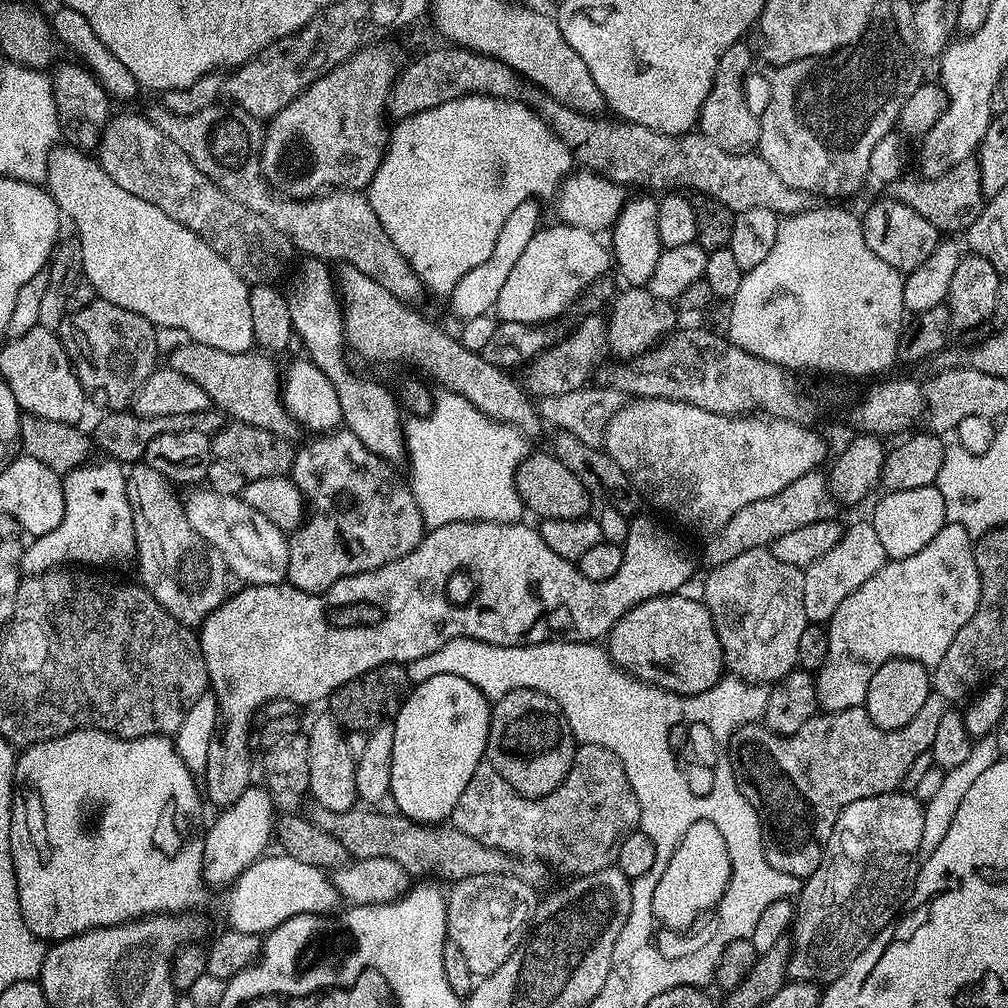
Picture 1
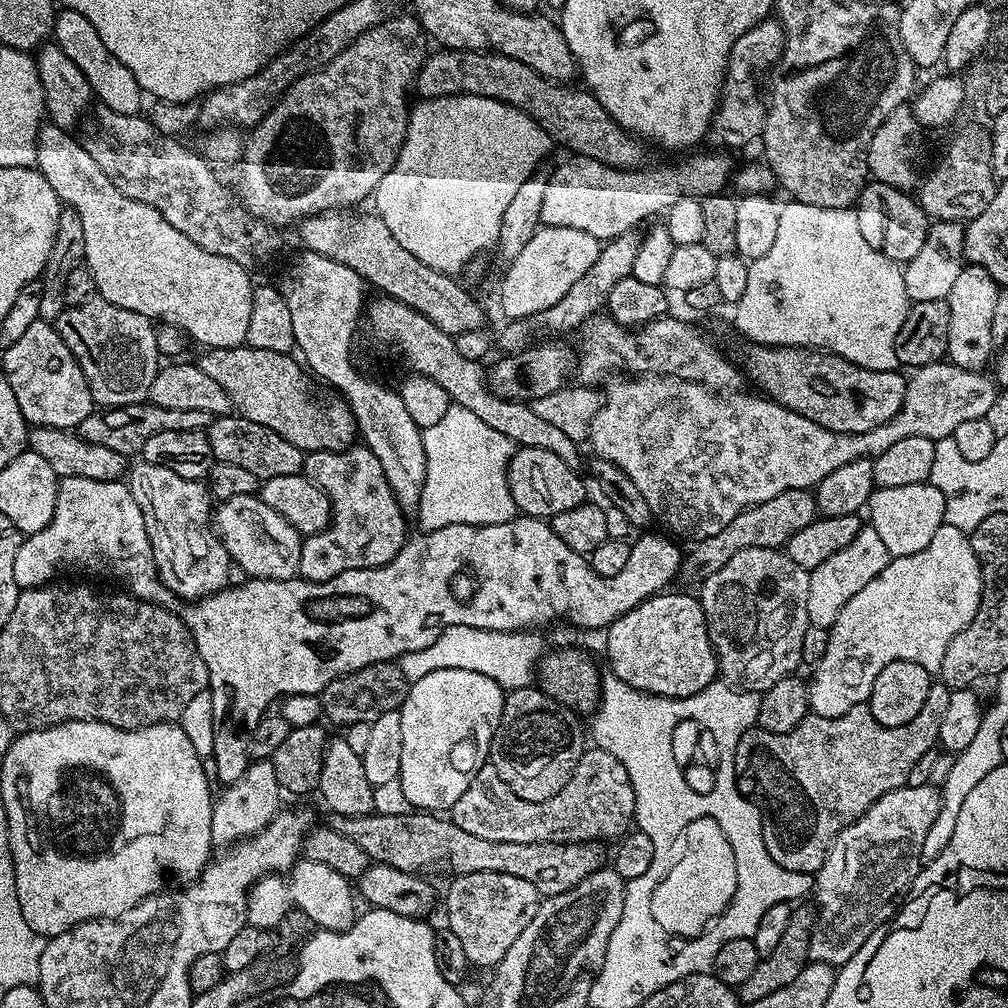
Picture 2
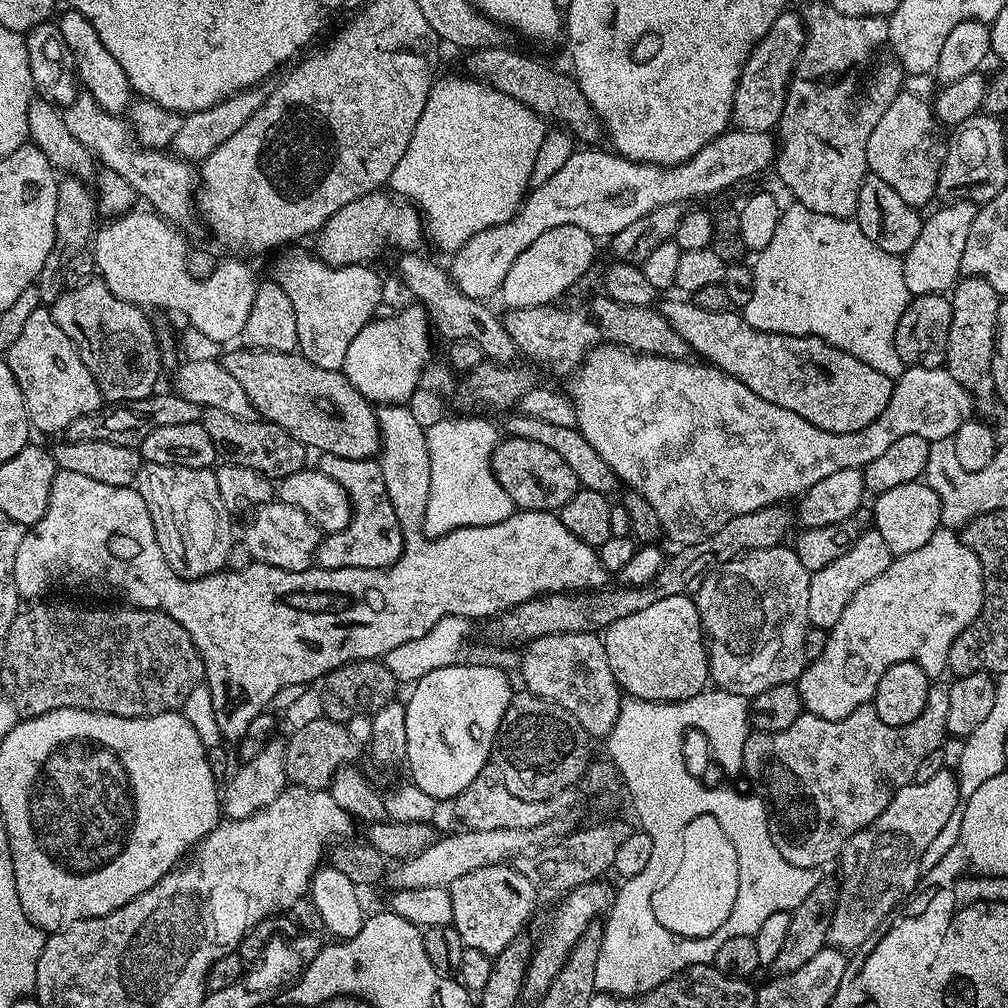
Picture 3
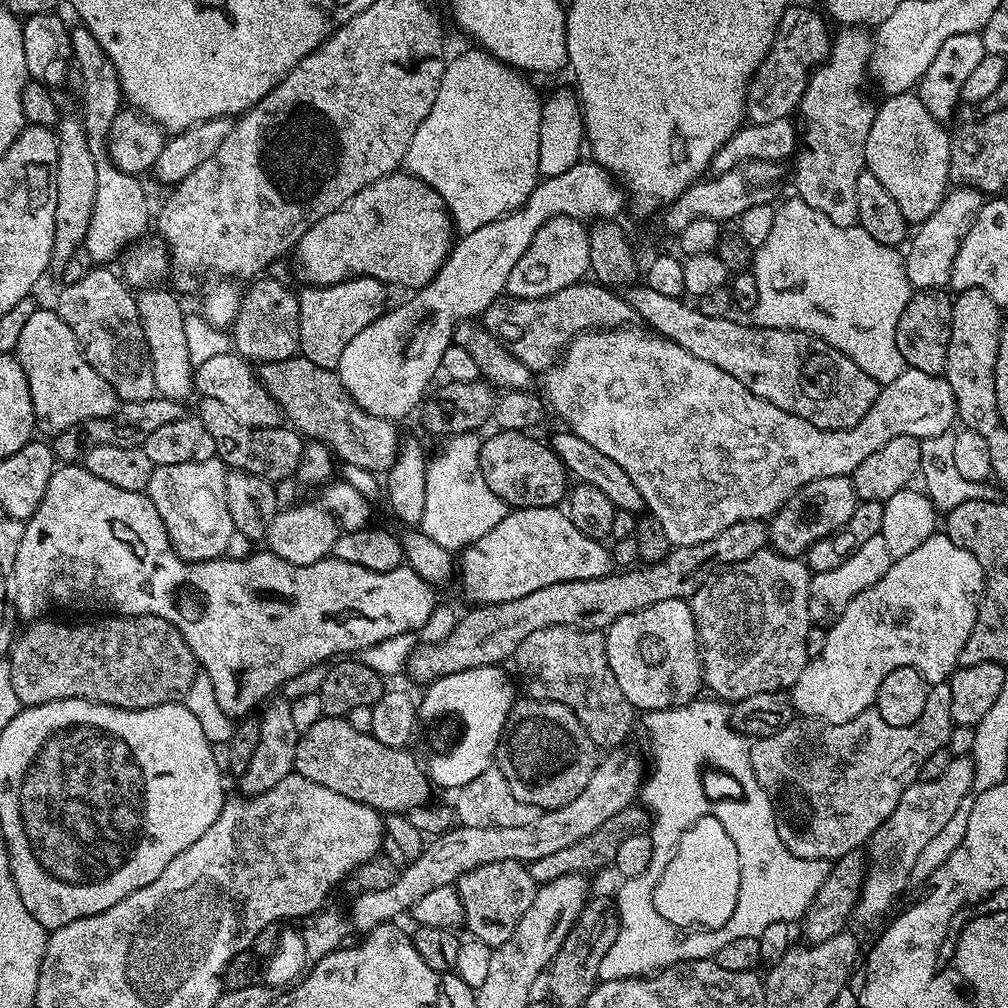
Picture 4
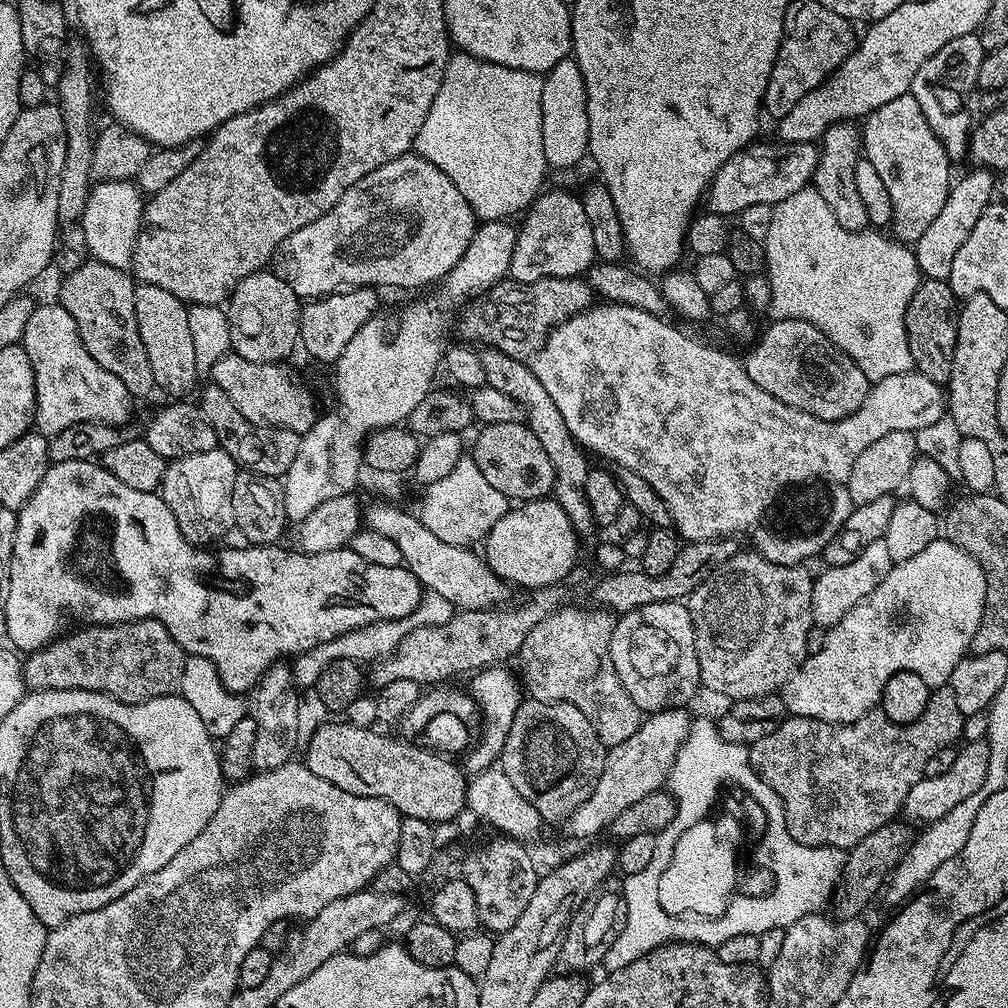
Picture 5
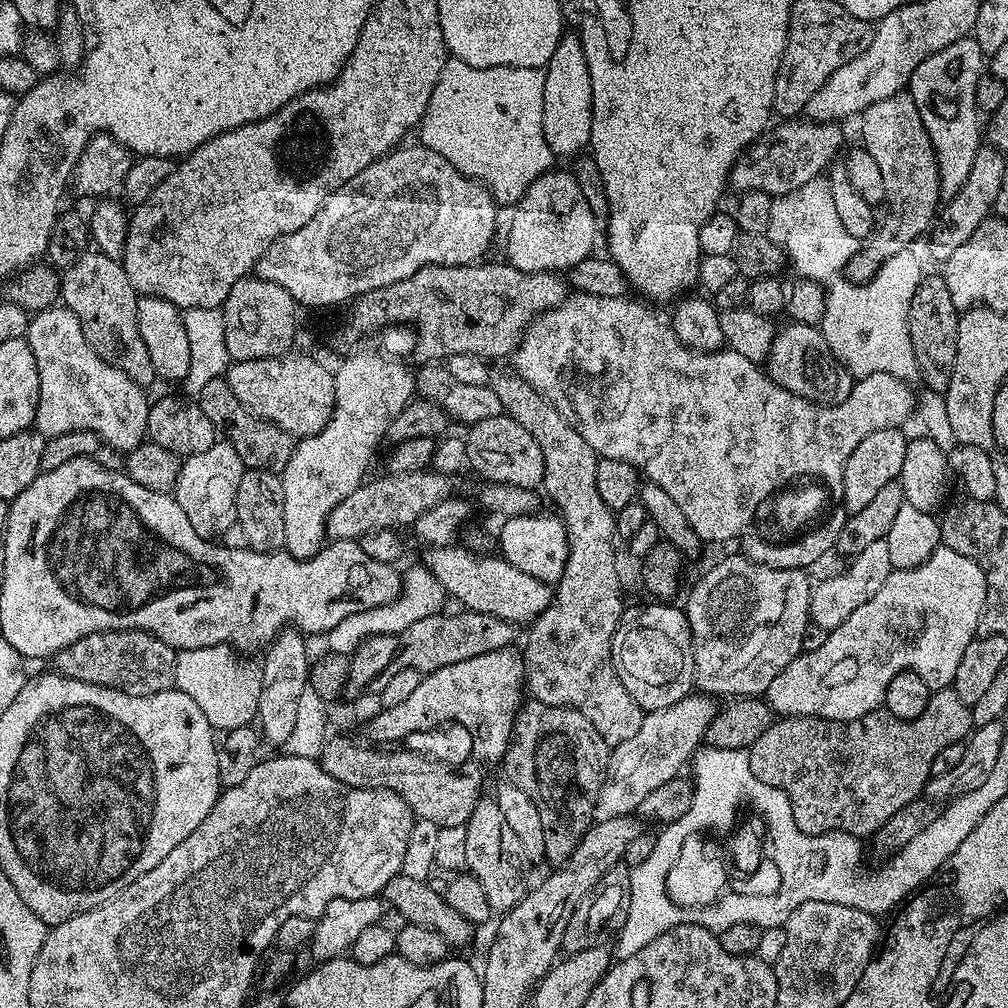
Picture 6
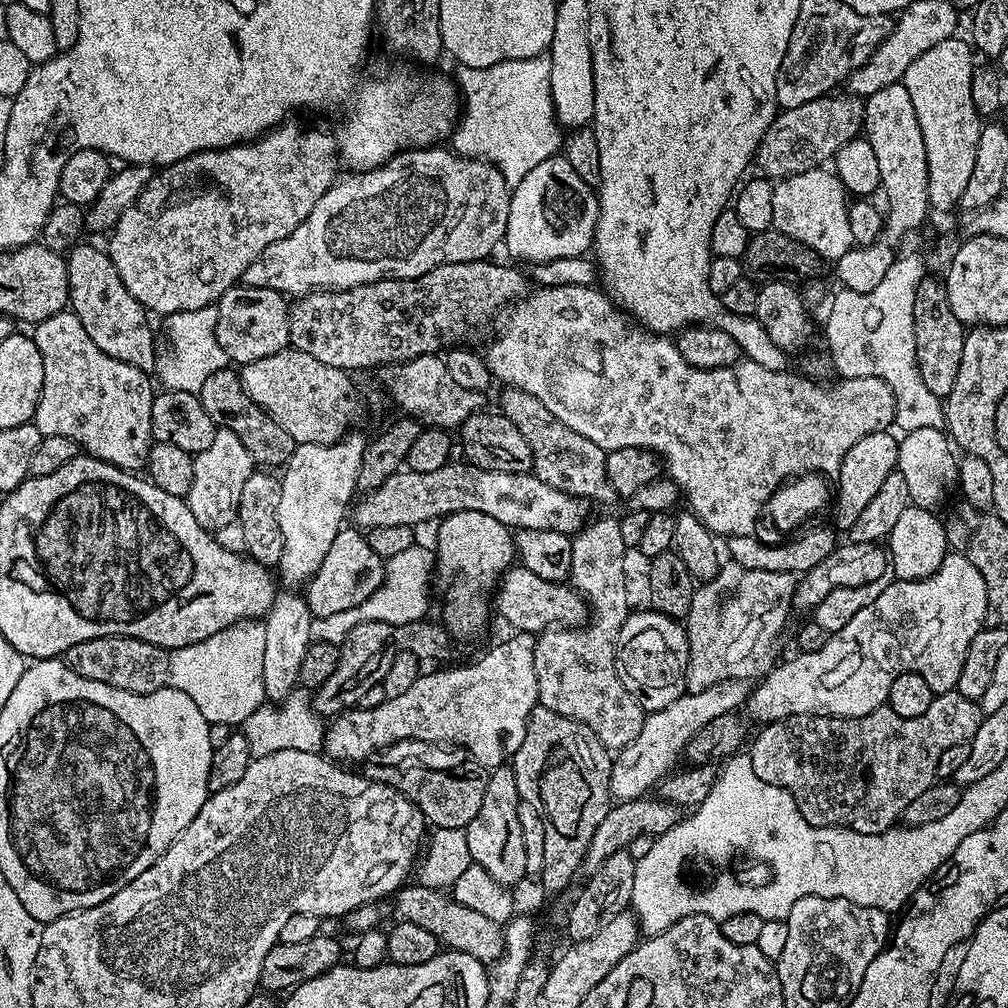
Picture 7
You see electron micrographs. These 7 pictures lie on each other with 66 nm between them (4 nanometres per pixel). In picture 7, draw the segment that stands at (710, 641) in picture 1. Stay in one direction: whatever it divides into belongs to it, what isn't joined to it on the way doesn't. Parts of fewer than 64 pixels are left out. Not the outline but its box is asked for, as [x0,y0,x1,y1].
[616,610,688,713]

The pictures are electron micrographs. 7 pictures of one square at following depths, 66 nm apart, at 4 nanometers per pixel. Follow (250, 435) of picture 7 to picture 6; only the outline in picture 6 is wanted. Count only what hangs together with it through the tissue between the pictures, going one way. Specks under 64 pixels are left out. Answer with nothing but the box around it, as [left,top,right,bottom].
[198,375,296,473]

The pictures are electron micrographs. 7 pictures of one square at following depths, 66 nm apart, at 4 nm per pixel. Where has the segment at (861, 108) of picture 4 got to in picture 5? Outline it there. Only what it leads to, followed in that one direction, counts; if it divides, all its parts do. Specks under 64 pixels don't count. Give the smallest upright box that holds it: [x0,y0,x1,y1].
[811,122,869,232]

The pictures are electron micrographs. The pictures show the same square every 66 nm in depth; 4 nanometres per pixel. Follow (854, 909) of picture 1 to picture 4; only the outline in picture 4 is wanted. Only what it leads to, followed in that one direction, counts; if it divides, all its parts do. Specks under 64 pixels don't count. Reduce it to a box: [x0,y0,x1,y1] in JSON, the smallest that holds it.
[856,755,978,924]

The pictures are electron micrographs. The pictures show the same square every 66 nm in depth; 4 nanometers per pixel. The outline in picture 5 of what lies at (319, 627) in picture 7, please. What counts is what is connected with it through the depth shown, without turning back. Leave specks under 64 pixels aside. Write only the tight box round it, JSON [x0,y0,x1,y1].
[290,591,453,690]

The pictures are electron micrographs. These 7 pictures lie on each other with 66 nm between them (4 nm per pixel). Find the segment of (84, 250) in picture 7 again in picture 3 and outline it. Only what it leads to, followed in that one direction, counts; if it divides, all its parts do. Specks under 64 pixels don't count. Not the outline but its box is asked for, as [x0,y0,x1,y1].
[50,278,160,402]

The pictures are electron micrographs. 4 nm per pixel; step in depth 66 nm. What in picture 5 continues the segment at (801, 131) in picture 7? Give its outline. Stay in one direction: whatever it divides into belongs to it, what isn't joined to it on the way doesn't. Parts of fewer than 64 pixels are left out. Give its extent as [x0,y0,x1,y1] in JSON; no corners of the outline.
[706,143,820,218]

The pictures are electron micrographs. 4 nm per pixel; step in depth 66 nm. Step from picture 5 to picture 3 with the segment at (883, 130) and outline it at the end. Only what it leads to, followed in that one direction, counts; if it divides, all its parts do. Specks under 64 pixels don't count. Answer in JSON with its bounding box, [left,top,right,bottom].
[867,90,944,210]

